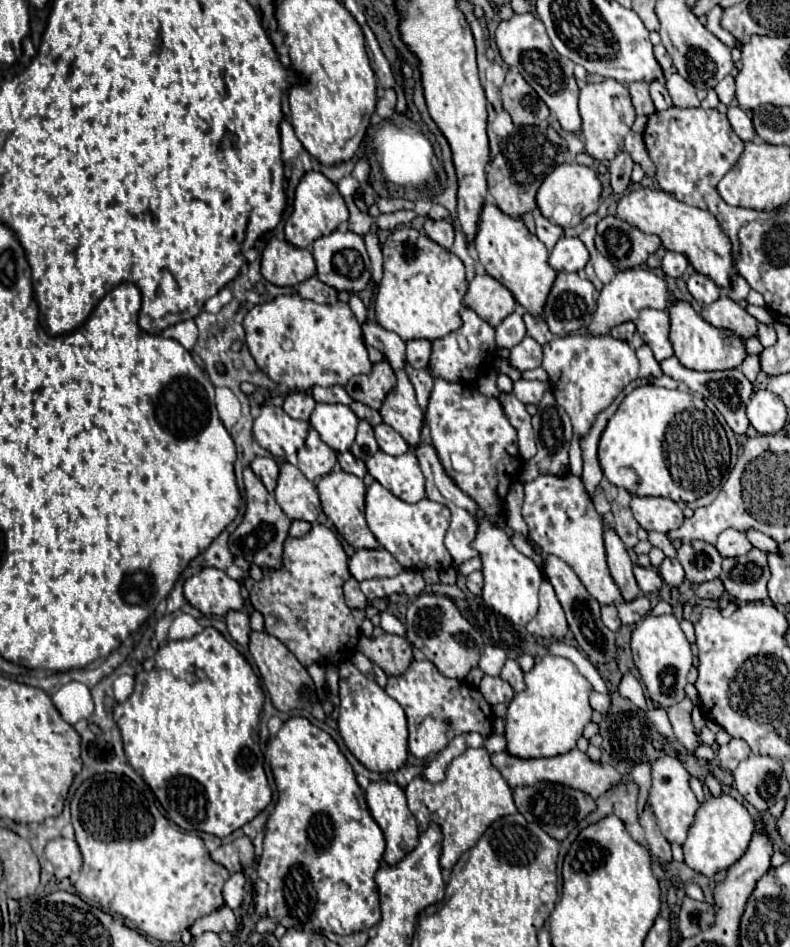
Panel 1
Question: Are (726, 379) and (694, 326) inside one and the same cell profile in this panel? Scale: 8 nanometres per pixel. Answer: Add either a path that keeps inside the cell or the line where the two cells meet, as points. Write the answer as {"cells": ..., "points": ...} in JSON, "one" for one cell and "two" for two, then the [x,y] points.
{"cells":"two","points":[[674,355],[677,357],[677,360],[679,360],[679,362],[683,366],[685,366],[685,368],[690,368],[691,370],[721,371],[738,368]]}

